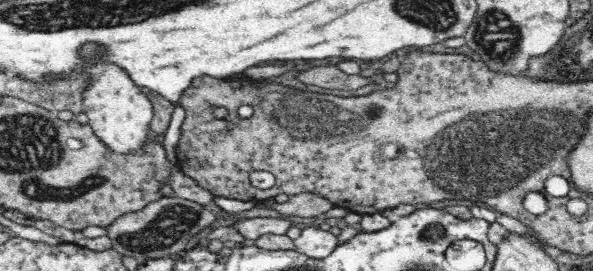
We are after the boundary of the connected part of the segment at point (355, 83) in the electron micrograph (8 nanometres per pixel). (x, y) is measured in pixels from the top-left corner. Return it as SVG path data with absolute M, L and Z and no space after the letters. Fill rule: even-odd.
M335 66L312 67L302 73L296 73L296 80L304 85L316 85L324 89L358 89L366 86L371 79L364 79L359 75L346 75Z

